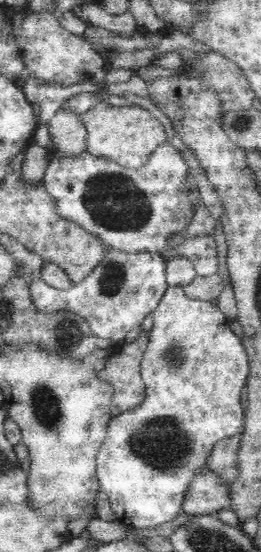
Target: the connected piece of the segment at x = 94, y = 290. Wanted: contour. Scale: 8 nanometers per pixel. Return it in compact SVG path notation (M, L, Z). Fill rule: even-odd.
M107 247L102 260L96 265L96 268L93 268L93 271L89 273L84 281L68 290L51 288L43 282L41 275L36 275L33 278L34 280L32 280L32 286L30 286L31 301L36 305L37 310L48 316L52 316L56 312L81 316L87 320L94 336L121 343L134 326L142 324L148 314L155 311L155 308L166 293L168 288L165 273L166 263L167 261L158 252L142 251L127 253Z

